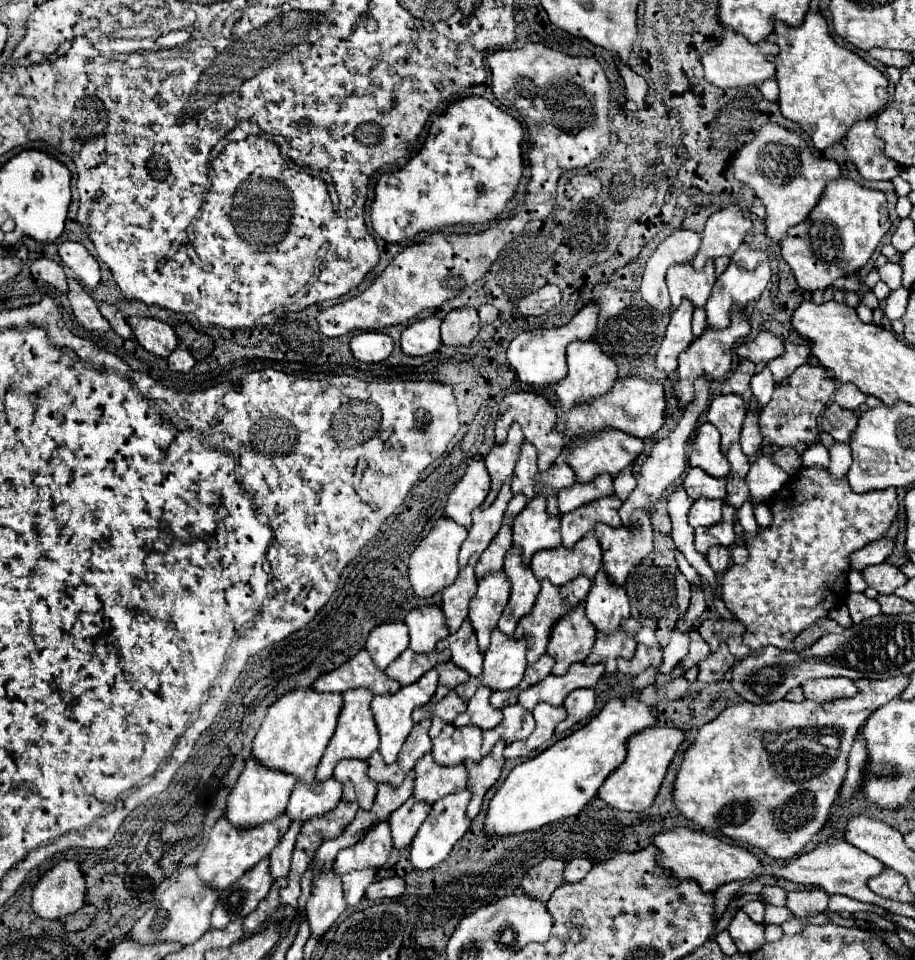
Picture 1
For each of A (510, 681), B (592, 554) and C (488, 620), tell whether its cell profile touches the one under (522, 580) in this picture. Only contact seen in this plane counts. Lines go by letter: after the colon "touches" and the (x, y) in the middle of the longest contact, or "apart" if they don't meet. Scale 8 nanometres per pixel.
A: touches (504, 634)
B: touches (533, 573)
C: touches (508, 597)

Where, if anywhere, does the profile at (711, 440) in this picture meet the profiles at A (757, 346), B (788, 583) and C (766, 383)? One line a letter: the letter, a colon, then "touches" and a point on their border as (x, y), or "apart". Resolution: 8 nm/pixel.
A: apart
B: apart
C: apart

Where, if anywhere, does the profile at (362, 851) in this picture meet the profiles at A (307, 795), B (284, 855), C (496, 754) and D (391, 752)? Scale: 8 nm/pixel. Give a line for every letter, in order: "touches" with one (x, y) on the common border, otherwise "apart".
A: apart
B: apart
C: apart
D: apart

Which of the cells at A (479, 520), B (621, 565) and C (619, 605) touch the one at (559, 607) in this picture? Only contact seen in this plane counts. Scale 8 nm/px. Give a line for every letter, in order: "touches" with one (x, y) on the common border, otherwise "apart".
A: apart
B: apart
C: touches (588, 591)

